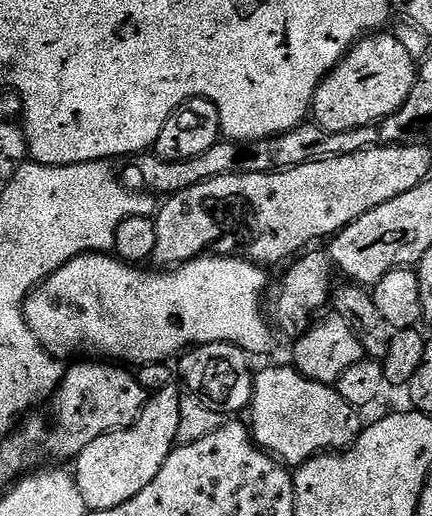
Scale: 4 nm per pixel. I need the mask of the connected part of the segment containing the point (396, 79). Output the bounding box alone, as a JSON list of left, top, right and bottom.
[312,33,416,133]

